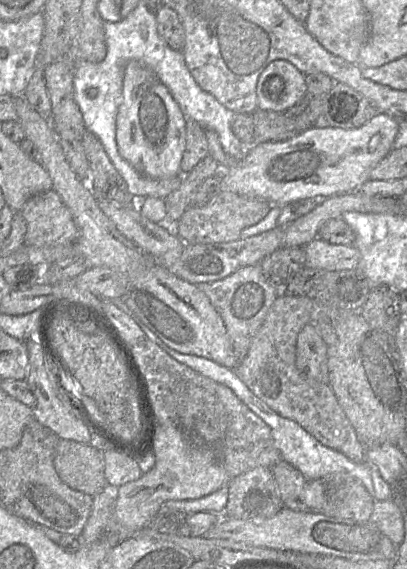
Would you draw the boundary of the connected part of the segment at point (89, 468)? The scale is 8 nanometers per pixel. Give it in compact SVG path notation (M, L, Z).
M60 439L56 446L54 467L69 487L92 497L108 485L103 452L90 444Z

